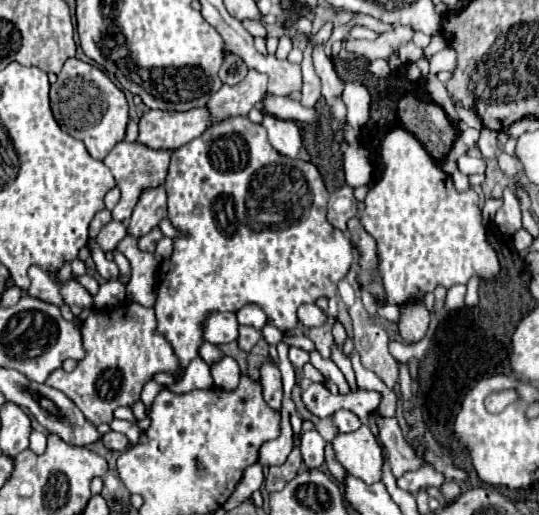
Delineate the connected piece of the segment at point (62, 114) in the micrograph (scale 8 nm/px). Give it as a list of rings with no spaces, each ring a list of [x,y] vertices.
[[[68,58],[56,84],[52,86],[52,114],[60,128],[76,140],[82,140],[88,154],[104,160],[106,154],[124,140],[128,126],[128,102],[124,92],[96,66],[78,58]]]

